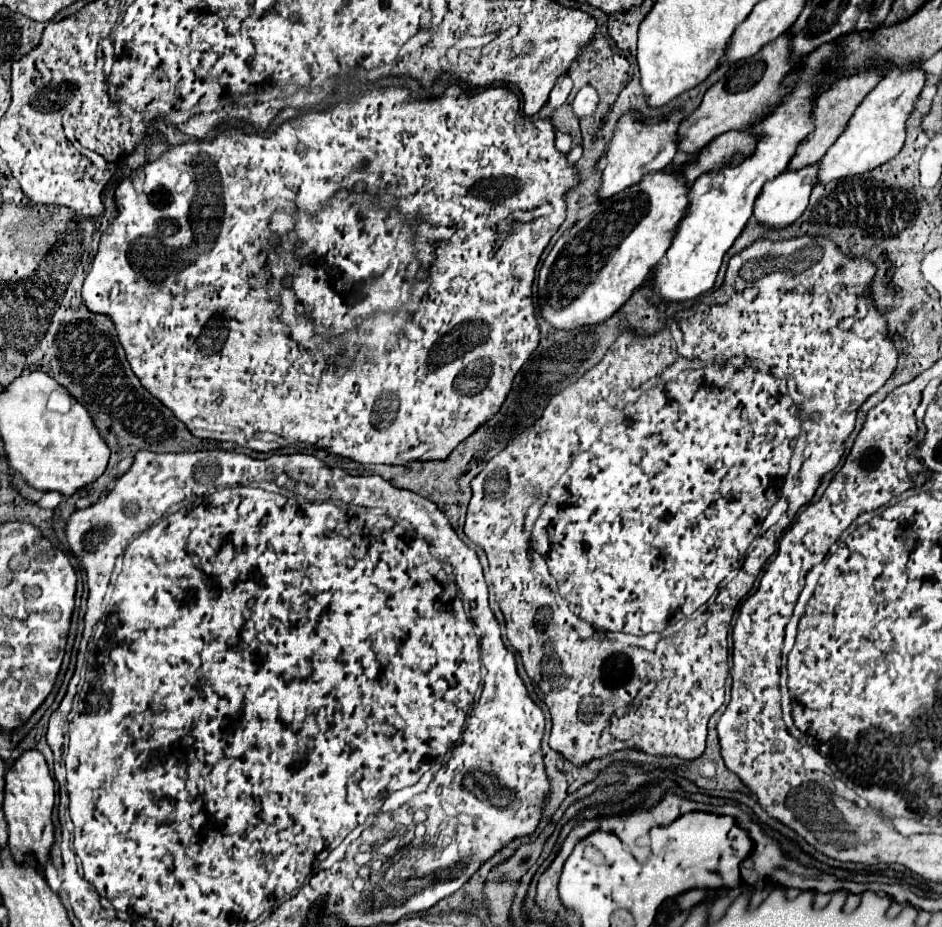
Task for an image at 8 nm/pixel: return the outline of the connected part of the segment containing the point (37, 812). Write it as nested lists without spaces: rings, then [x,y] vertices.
[[[36,748],[22,752],[20,758],[14,760],[10,770],[6,772],[6,788],[4,788],[4,814],[10,828],[8,848],[18,862],[22,862],[26,854],[34,852],[40,868],[44,868],[50,846],[54,842],[54,826],[50,820],[52,806],[54,806],[54,778],[50,776],[44,754]]]

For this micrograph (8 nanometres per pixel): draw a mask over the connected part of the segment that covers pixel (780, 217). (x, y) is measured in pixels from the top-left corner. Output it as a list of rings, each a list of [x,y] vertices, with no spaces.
[[[818,164],[782,172],[770,180],[754,202],[754,218],[758,224],[778,230],[796,222],[808,206],[810,190],[816,184],[816,170]]]

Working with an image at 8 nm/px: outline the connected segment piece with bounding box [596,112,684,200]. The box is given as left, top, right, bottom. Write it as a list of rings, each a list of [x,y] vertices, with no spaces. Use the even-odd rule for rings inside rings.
[[[628,112],[620,118],[616,130],[614,130],[614,138],[608,144],[606,150],[606,166],[602,170],[602,180],[598,186],[598,200],[606,200],[618,192],[622,192],[624,188],[638,184],[646,174],[664,170],[674,154],[676,154],[676,130],[678,124],[682,122],[682,114],[680,112],[670,112],[666,114],[666,124],[642,124],[642,118],[636,116],[634,112]]]

